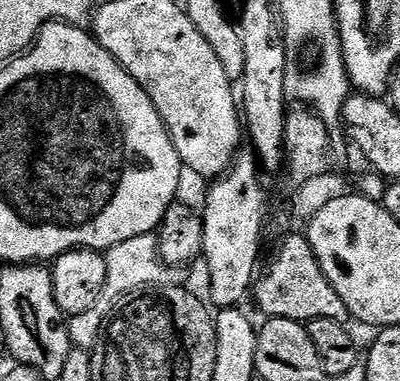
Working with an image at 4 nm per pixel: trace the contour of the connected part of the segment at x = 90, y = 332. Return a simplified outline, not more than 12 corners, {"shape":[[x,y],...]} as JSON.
{"shape":[[152,233],[113,245],[93,309],[69,319],[72,344],[89,352],[113,308],[144,289],[184,282]]}

